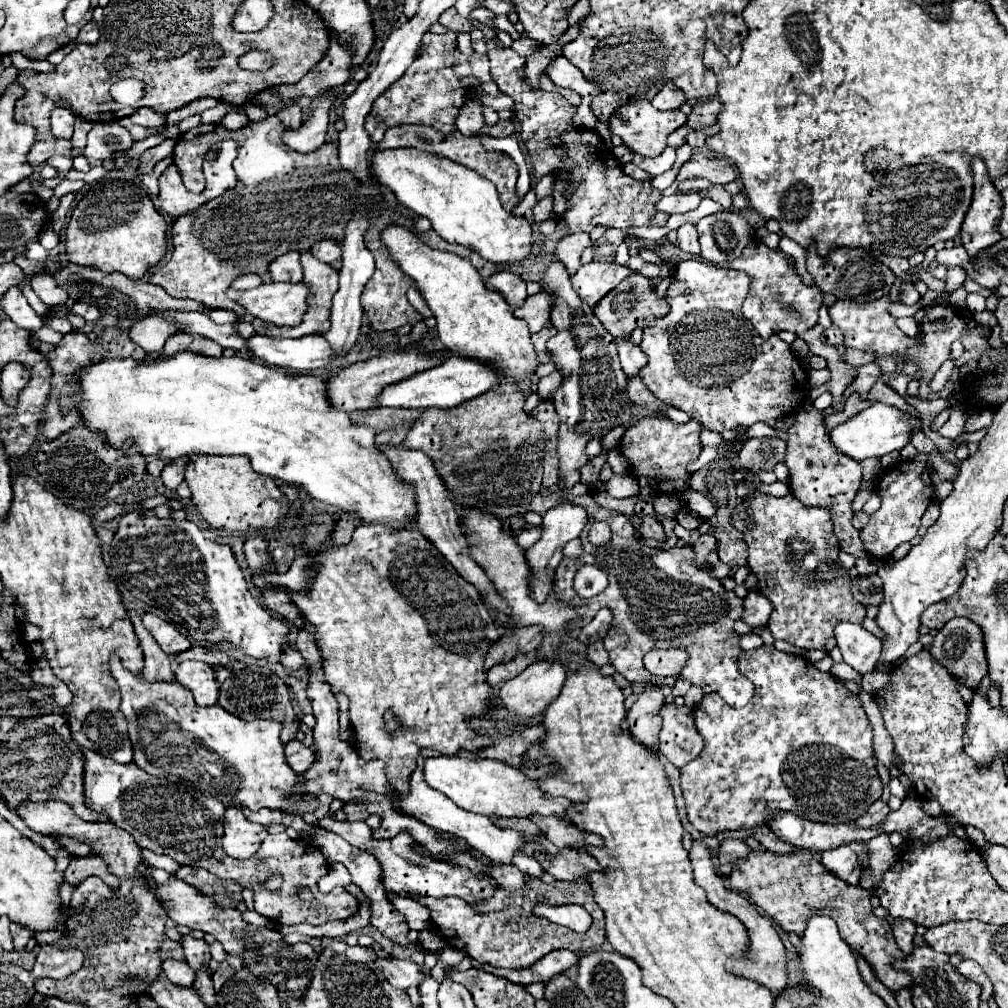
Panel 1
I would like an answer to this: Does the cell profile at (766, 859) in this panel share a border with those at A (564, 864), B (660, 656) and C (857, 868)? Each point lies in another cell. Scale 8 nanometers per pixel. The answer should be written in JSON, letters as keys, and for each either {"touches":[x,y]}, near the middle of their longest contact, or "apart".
{"A":"apart","B":"apart","C":{"touches":[834,873]}}

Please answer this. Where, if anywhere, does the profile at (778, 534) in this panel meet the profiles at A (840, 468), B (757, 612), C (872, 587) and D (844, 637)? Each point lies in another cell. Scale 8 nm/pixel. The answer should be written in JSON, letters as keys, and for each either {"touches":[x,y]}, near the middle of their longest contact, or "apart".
{"A":{"touches":[820,507]},"B":{"touches":[770,603]},"C":{"touches":[854,596]},"D":{"touches":[838,623]}}

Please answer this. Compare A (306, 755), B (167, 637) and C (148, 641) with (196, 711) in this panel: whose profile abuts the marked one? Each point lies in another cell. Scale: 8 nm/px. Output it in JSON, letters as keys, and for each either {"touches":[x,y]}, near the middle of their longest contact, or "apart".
{"A":{"touches":[288,763]},"B":"apart","C":{"touches":[156,680]}}

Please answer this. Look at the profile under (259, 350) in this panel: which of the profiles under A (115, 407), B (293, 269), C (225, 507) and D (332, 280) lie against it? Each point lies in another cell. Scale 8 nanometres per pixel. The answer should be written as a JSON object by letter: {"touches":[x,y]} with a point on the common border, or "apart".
{"A":{"touches":[279,368]},"B":"apart","C":"apart","D":{"touches":[268,335]}}

